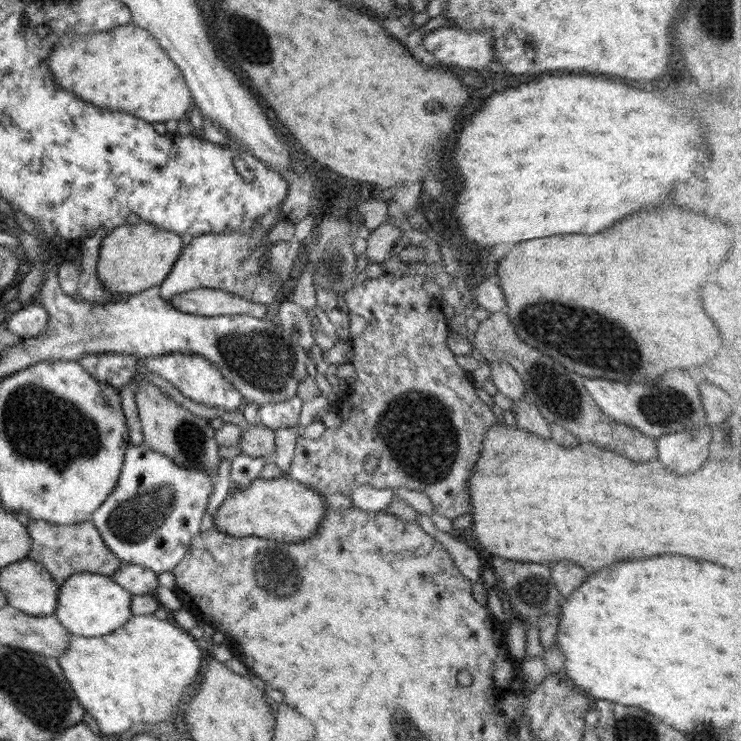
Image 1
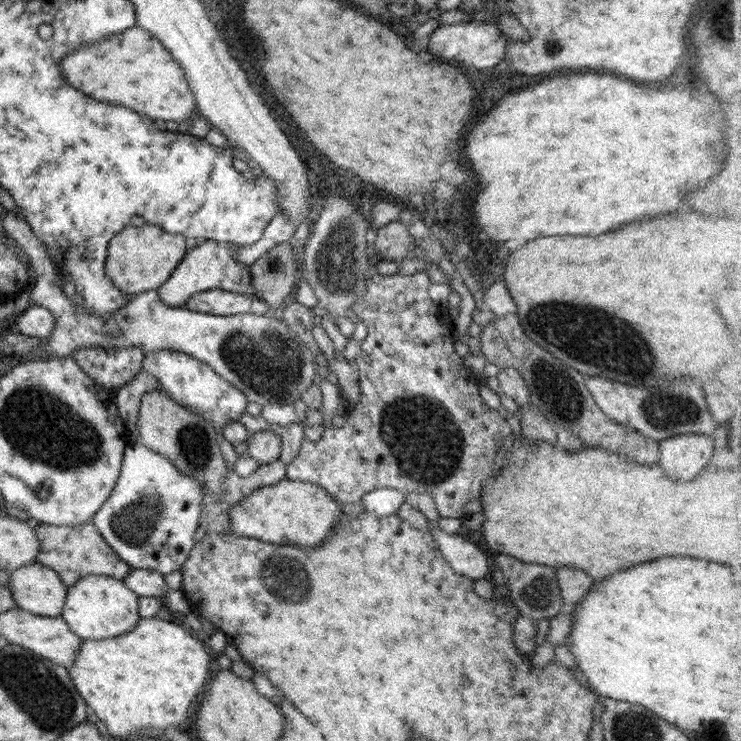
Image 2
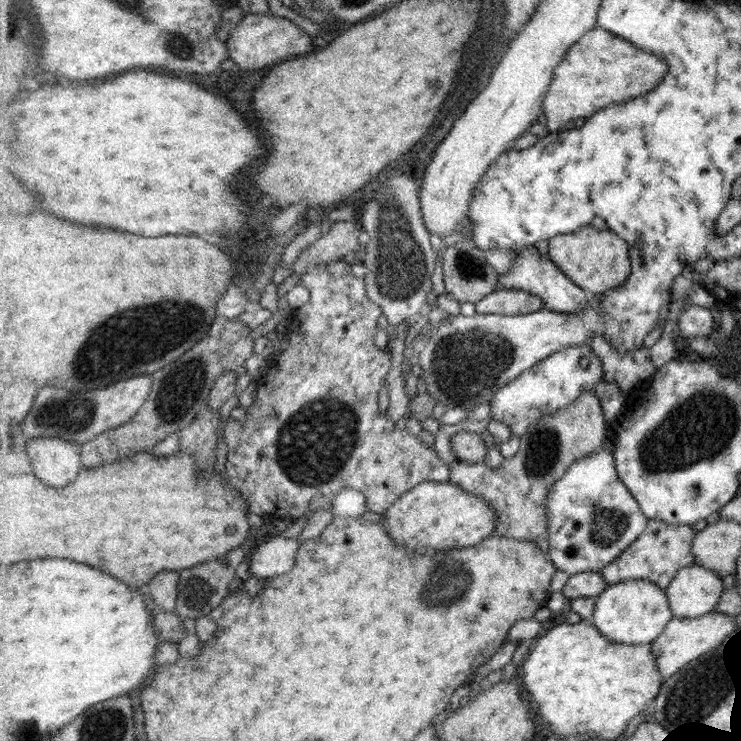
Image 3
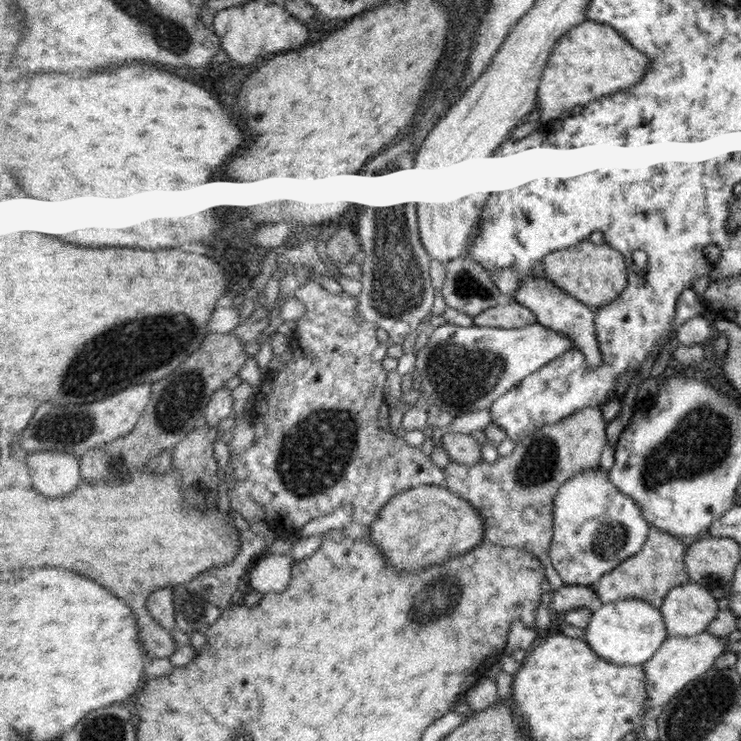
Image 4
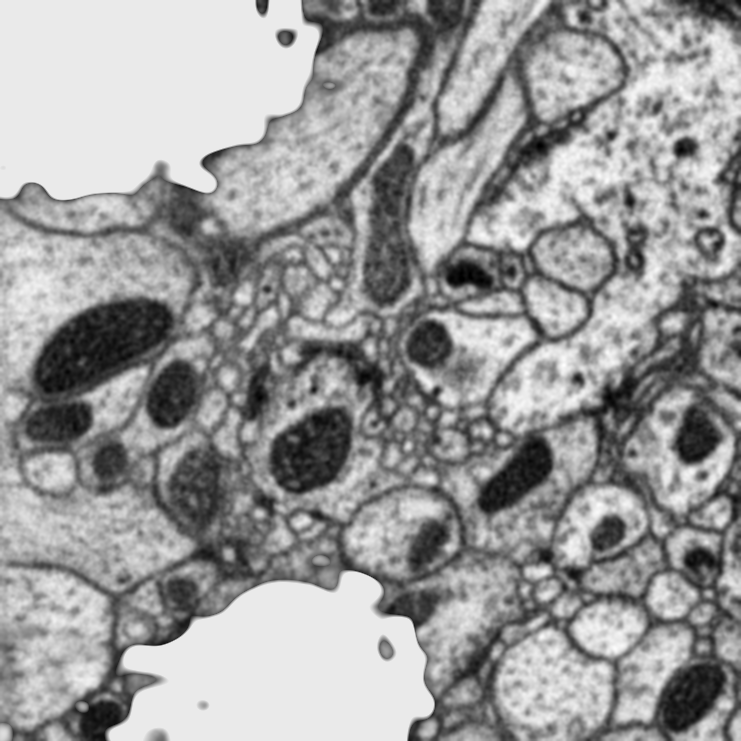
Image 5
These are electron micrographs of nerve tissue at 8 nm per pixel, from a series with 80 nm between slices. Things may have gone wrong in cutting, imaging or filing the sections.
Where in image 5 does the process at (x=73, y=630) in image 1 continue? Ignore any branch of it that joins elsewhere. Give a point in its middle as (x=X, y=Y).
(x=607, y=629)

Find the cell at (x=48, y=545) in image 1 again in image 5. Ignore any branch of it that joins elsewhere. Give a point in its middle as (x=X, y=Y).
(x=629, y=574)

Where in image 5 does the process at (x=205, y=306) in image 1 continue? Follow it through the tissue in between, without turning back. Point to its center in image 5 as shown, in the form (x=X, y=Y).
(x=505, y=302)

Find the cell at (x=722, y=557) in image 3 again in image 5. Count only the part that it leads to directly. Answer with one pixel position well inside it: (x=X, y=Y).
(x=696, y=553)

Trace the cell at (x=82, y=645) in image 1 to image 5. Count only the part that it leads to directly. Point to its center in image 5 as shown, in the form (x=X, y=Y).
(x=547, y=694)

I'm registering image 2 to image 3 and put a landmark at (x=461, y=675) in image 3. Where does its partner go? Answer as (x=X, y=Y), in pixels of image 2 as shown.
(x=279, y=675)

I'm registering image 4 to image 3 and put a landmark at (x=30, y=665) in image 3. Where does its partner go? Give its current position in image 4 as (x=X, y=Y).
(x=31, y=673)

